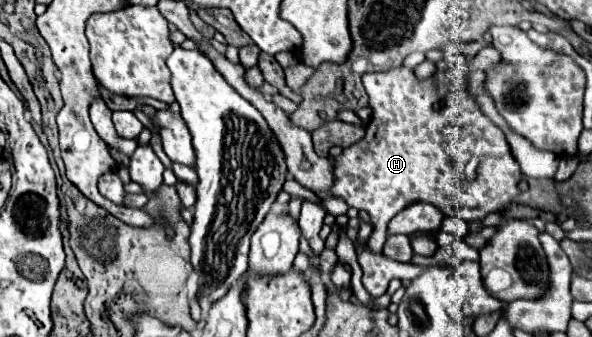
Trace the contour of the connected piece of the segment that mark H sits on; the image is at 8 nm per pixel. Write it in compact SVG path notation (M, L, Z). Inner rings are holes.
M488 45L462 67L440 72L424 82L418 82L412 70L404 66L374 74L374 78L364 78L372 120L366 126L366 136L334 158L336 182L330 192L320 194L320 198L344 198L348 206L366 210L372 216L374 232L368 240L368 250L382 254L388 238L386 224L404 206L418 200L430 202L438 206L442 214L462 220L484 218L516 202L520 196L518 184L522 170L510 154L502 130L480 112L466 88L470 70L486 71L499 60L499 52ZM436 100L452 110L436 110Z

